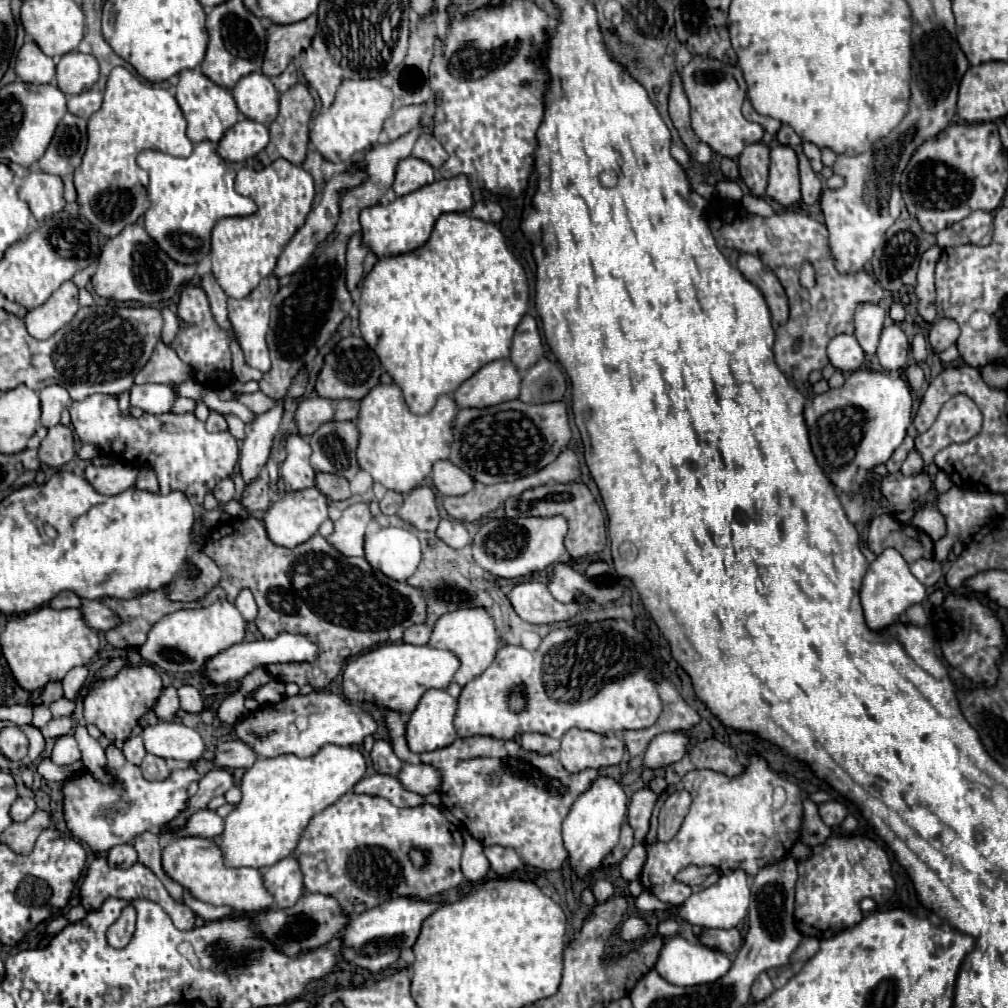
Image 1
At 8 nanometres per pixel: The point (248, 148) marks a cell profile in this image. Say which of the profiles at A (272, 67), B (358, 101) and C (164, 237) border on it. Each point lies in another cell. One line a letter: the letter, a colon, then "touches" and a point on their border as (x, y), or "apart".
A: apart
B: apart
C: touches (222, 157)

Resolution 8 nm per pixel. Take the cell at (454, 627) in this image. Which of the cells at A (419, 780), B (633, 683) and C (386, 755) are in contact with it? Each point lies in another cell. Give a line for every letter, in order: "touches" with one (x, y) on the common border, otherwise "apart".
A: apart
B: touches (485, 668)
C: apart

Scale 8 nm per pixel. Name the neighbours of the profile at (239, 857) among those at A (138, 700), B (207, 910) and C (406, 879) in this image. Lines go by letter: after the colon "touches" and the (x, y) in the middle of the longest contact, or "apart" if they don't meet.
A: apart
B: apart
C: touches (316, 815)

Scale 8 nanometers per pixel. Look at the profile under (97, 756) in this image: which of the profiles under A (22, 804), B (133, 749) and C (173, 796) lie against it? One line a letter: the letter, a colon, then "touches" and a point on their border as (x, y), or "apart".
A: apart
B: apart
C: touches (106, 770)

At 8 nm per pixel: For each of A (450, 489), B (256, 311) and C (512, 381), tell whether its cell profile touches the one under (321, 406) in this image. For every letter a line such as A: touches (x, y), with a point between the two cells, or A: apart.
A: apart
B: apart
C: apart

